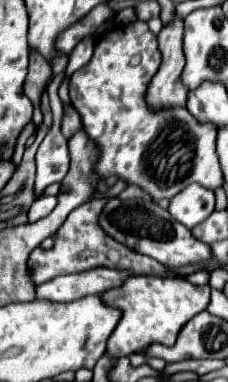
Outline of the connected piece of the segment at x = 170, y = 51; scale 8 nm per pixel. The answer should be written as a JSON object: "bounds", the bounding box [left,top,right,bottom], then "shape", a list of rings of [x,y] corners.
{"bounds":[145,17,187,111],"shape":[[[175,17],[175,21],[169,27],[163,27],[161,33],[157,35],[161,51],[161,67],[153,75],[145,93],[145,101],[153,111],[187,107],[187,89],[179,79],[185,65],[181,39],[183,39],[183,21],[179,17]]]}

